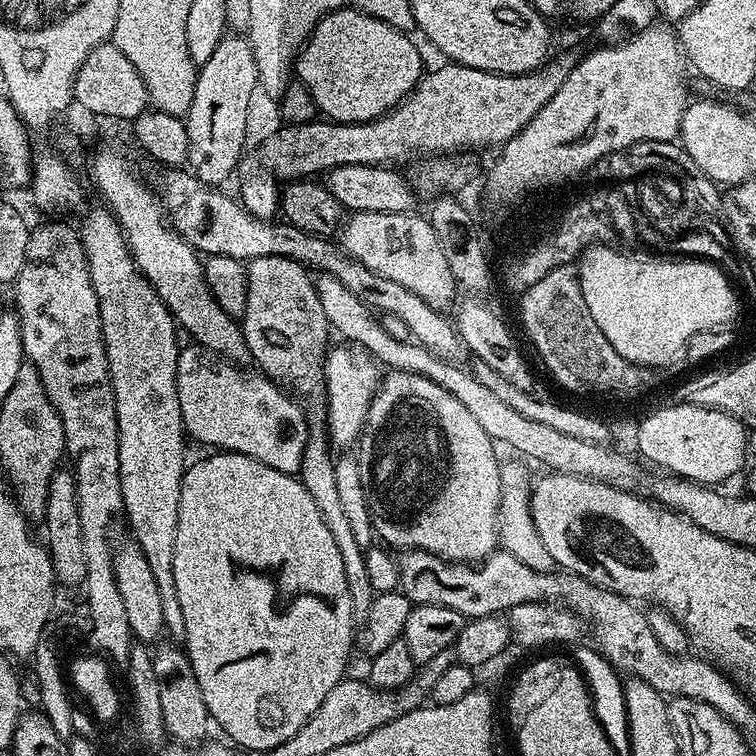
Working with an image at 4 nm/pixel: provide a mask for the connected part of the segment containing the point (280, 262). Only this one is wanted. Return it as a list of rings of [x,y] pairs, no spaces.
[[[289,256],[254,258],[247,261],[246,267],[248,289],[242,327],[252,355],[251,363],[281,389],[297,392],[292,393],[297,397],[323,397],[326,392],[324,361],[330,348],[330,329],[309,269]]]

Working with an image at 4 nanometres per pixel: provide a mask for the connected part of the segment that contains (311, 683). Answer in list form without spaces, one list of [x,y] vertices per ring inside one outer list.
[[[221,451],[219,454],[208,455],[212,456],[198,461],[197,464],[189,463],[187,465],[184,481],[182,482],[182,494],[178,502],[178,530],[174,538],[174,586],[178,586],[178,602],[182,602],[182,615],[186,618],[186,638],[184,639],[184,644],[188,653],[188,661],[192,663],[192,669],[198,678],[198,686],[202,686],[202,698],[206,698],[208,715],[214,721],[215,727],[217,724],[229,736],[227,739],[233,745],[239,746],[241,749],[243,749],[242,747],[249,748],[252,752],[261,752],[261,754],[264,754],[269,749],[293,738],[294,734],[298,733],[299,728],[314,714],[318,706],[322,705],[322,700],[326,694],[330,693],[330,690],[333,690],[336,683],[345,679],[347,672],[344,671],[348,668],[348,655],[352,652],[352,631],[354,631],[352,607],[350,606],[350,590],[346,586],[346,570],[342,566],[342,554],[338,554],[338,545],[335,544],[334,537],[330,535],[330,530],[326,530],[326,522],[322,518],[318,506],[314,506],[314,498],[310,498],[310,494],[304,489],[304,485],[300,483],[295,475],[283,472],[282,470],[274,470],[254,458],[243,456],[237,452]]]

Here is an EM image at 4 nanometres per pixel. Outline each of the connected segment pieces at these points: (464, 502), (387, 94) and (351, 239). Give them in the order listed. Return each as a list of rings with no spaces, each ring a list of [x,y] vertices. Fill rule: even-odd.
[[[409,372],[387,373],[388,377],[379,381],[376,396],[372,399],[372,405],[368,416],[364,419],[364,427],[358,437],[360,452],[360,473],[368,499],[368,509],[372,515],[372,530],[377,537],[380,536],[385,545],[392,550],[411,550],[417,548],[423,552],[429,552],[435,556],[441,556],[444,560],[450,560],[453,564],[471,564],[484,560],[498,548],[498,525],[500,523],[500,470],[501,461],[496,461],[497,445],[488,437],[486,430],[478,426],[478,421],[471,416],[470,410],[450,394],[450,390],[442,390],[438,382],[430,382],[430,378],[422,378],[418,374]]]
[[[351,6],[323,16],[294,65],[294,76],[310,90],[319,115],[337,124],[366,123],[403,102],[426,72],[413,37]]]
[[[356,212],[343,223],[341,247],[349,256],[379,276],[390,278],[418,294],[435,309],[445,311],[457,289],[453,271],[450,270],[445,251],[442,250],[431,221],[416,212],[382,214],[381,212]]]

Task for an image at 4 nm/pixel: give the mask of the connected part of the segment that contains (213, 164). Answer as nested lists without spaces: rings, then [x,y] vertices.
[[[226,34],[218,42],[214,54],[206,58],[204,64],[199,65],[194,86],[194,98],[190,102],[190,110],[183,117],[186,126],[186,142],[188,143],[187,167],[193,176],[197,176],[203,184],[213,186],[223,185],[223,180],[228,180],[241,167],[240,155],[246,152],[246,126],[250,123],[248,107],[252,104],[252,95],[258,92],[260,75],[254,62],[252,47],[247,35],[232,36]]]

